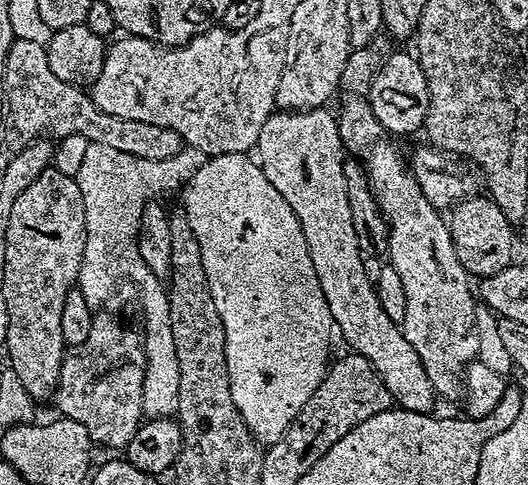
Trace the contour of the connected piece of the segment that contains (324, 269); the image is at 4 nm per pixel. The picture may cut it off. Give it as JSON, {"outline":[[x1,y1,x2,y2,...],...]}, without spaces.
{"outline":[[313,107,310,111,286,111,283,109,273,110,272,116,266,121,266,125,262,125,262,133,258,133,258,141,254,148,255,154,258,156,258,162,262,173,266,173,266,181,270,181,270,185,274,185,274,189,278,189,278,193,282,193,282,197,286,201,286,205,290,205,290,209,294,209,294,213,298,217,298,221,302,225,302,233,306,237,306,245,310,249,310,259,314,261,314,271,322,285,322,291,328,302,328,308,332,314,333,324,338,328,338,335,349,343,351,350,357,355,366,357,366,361,370,361,370,365,374,365,374,369,382,377,382,381,386,385,386,389,391,393,393,400,403,410,406,411,422,411,425,413,433,410,432,406,438,403,436,387,432,383,432,379,428,376,428,370,424,367,424,362,420,360,419,353,414,349,414,345,404,335,404,328,401,324,396,323,390,317,390,313,386,313,386,309,382,309,382,301,376,292,376,285,373,276,368,276,368,267,364,264,364,255,360,252,360,235,356,232,356,219,352,216,352,199,348,196,348,179,344,176,344,161,346,162,346,154,343,141,339,137,339,125,337,116,328,112,324,107]]}

